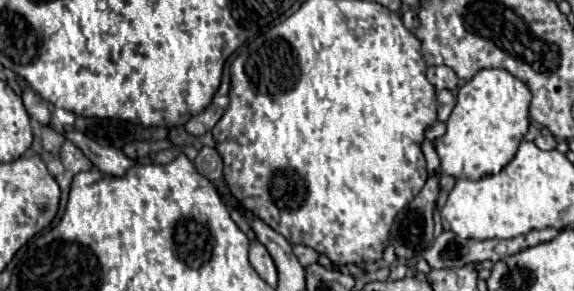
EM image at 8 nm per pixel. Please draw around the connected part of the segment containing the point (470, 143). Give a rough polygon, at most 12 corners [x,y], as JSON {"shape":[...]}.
{"shape":[[484,68],[438,138],[454,178],[498,174],[528,132],[530,88]]}

